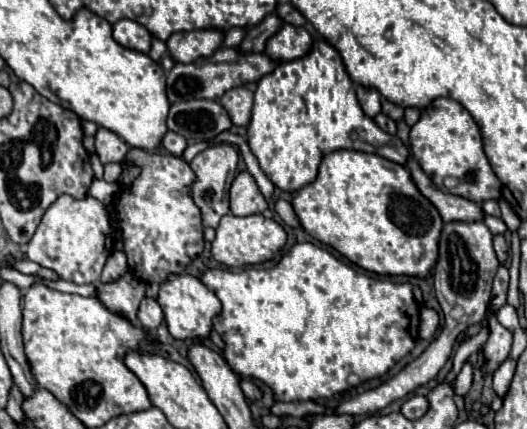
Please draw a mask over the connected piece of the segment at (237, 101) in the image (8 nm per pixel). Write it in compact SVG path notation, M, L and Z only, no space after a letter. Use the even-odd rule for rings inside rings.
M236 87L226 91L220 97L222 107L226 107L230 119L234 125L248 125L250 123L250 115L252 115L252 91L248 87Z

